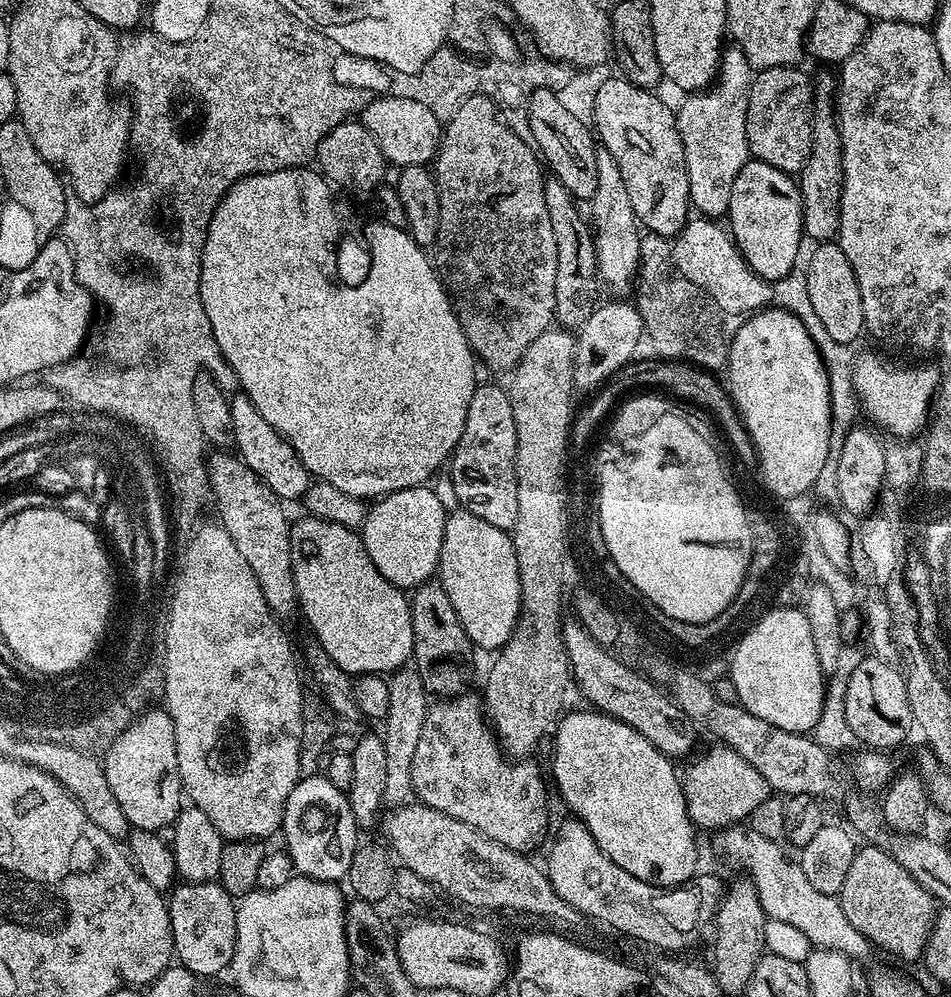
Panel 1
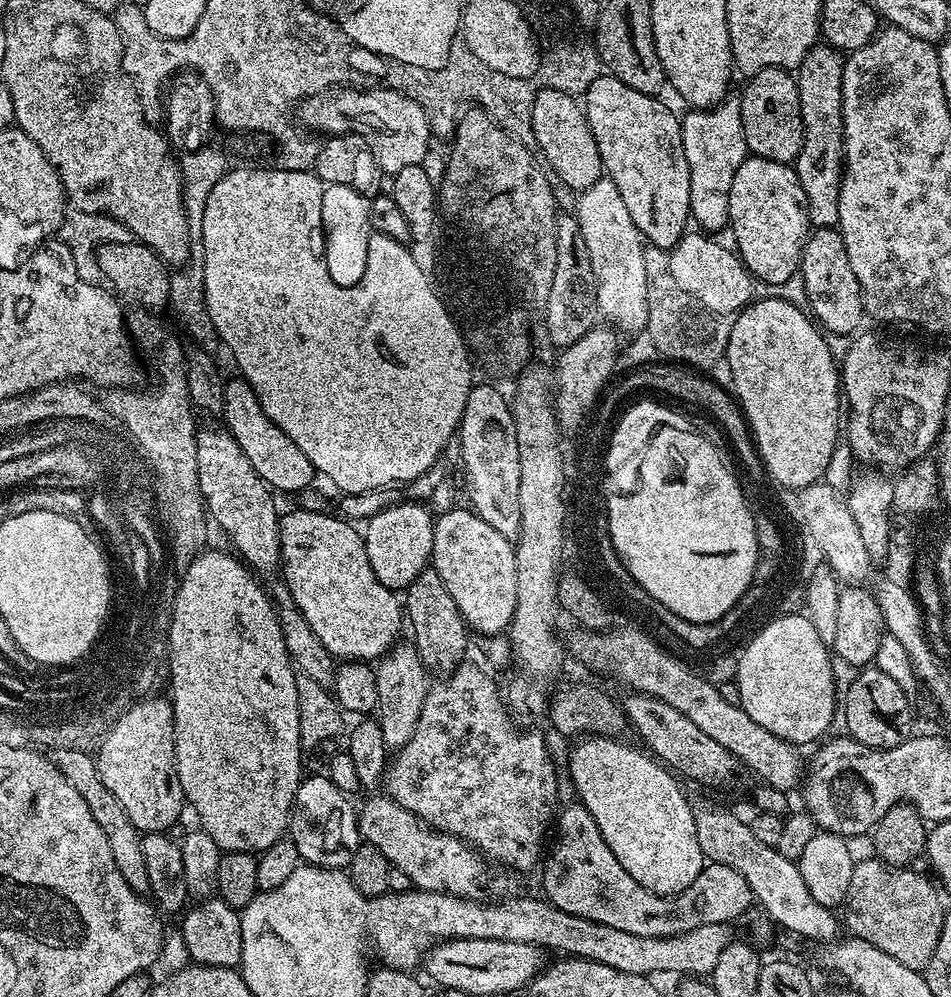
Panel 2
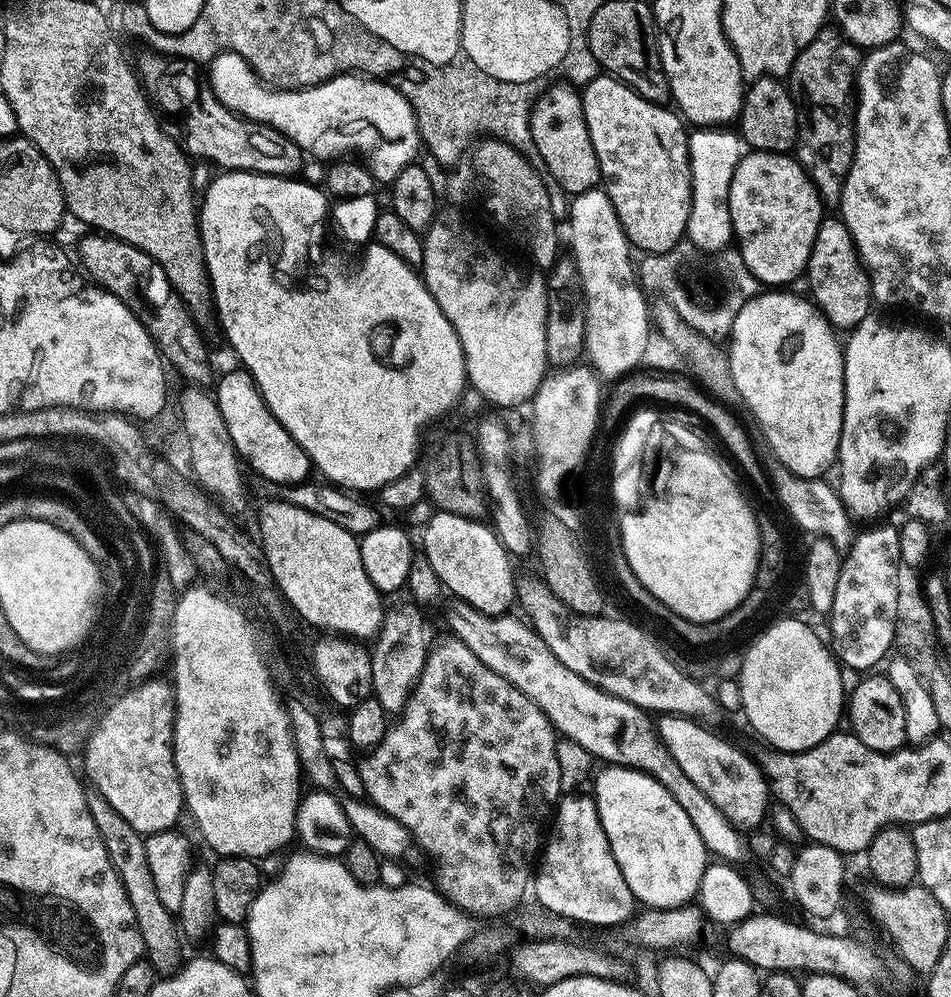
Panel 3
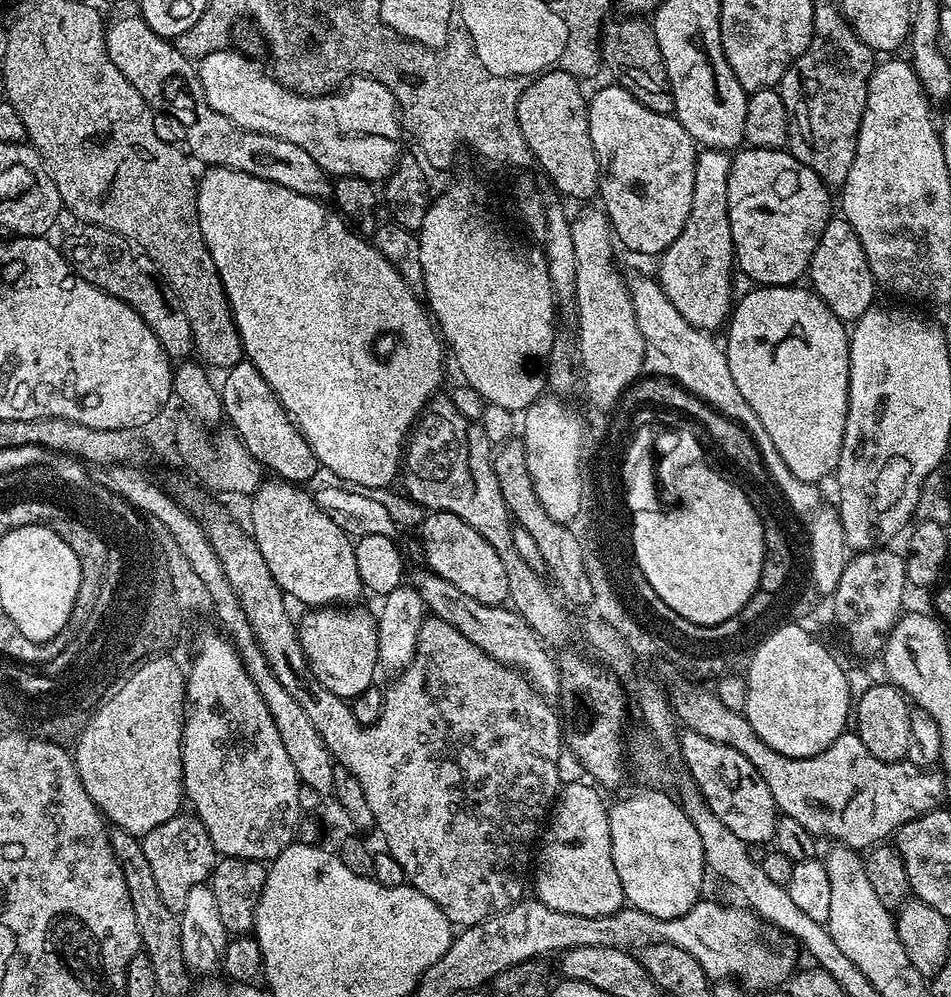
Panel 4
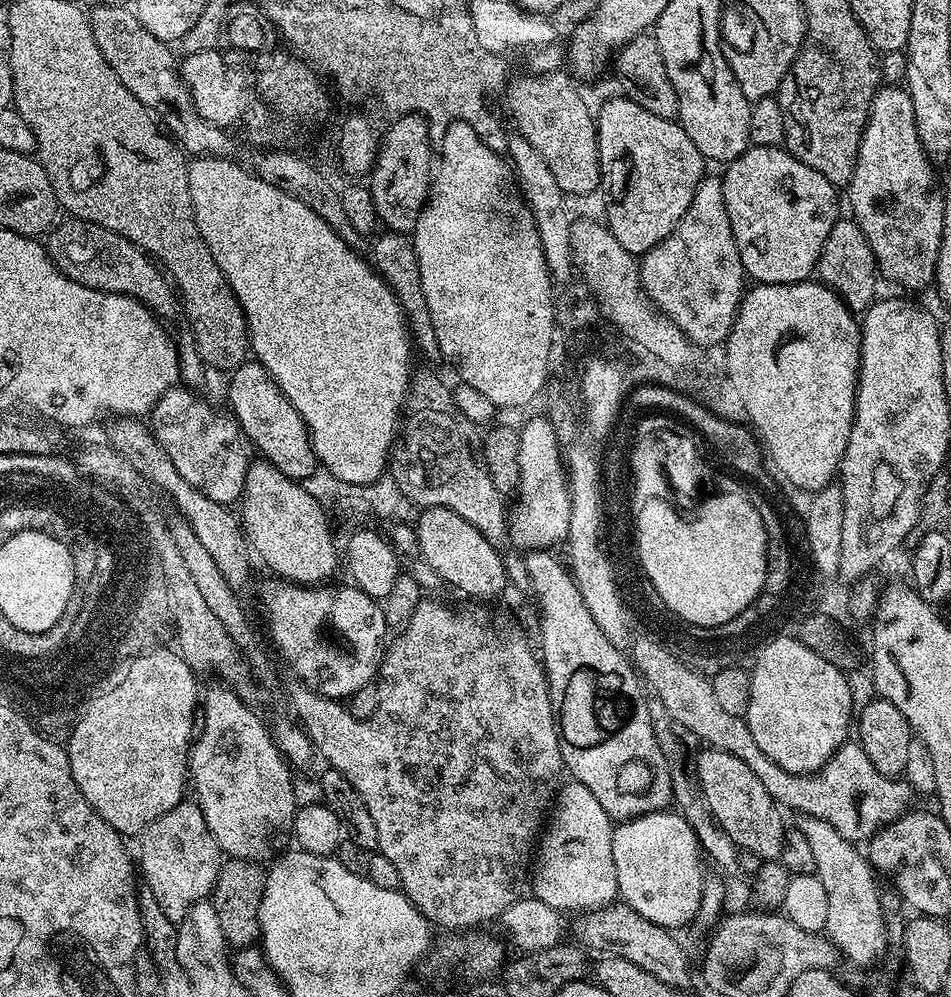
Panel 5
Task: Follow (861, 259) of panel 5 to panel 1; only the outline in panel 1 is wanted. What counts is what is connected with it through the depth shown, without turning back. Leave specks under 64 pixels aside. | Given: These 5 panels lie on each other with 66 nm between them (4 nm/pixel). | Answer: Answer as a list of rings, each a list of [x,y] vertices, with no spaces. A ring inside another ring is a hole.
[[[820,242],[815,245],[812,257],[806,263],[806,285],[811,305],[823,323],[824,329],[837,342],[857,343],[860,335],[865,335],[862,314],[862,294],[858,290],[858,278],[850,266],[850,258],[840,249],[839,243]]]

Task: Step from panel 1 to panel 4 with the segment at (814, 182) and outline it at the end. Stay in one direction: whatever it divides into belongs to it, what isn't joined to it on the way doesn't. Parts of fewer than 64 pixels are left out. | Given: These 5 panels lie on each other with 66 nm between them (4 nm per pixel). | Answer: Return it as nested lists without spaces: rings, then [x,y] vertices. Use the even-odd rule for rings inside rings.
[[[817,3],[814,42],[796,59],[790,76],[796,97],[790,100],[787,151],[829,186],[842,186],[850,174],[868,83],[877,63],[877,53],[854,34],[839,7]]]

